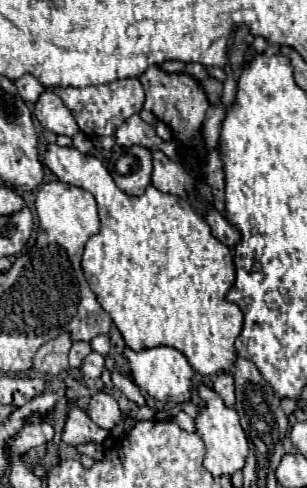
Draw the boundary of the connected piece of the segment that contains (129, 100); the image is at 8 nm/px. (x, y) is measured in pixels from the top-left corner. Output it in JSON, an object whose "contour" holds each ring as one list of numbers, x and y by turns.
{"contour":[[136,77,104,83,104,85,88,85,88,87,52,87,52,91,64,101,64,105,74,115,78,129,86,137,98,137,98,135,114,135,116,127,126,121,130,115,140,113,144,105,144,89]]}

